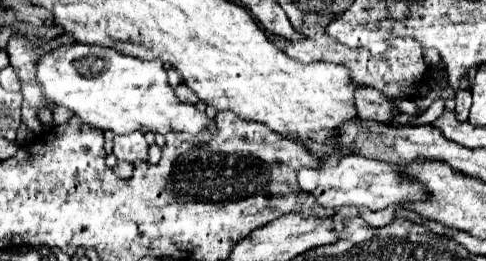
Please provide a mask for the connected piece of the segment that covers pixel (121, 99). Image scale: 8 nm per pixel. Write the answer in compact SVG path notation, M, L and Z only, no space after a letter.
M62 45L44 53L36 65L36 79L44 91L48 105L66 107L80 119L82 125L110 129L114 133L132 131L188 131L200 133L214 129L212 119L200 113L194 105L178 101L172 87L168 85L166 69L162 61L142 61L126 57L114 49L98 45Z

